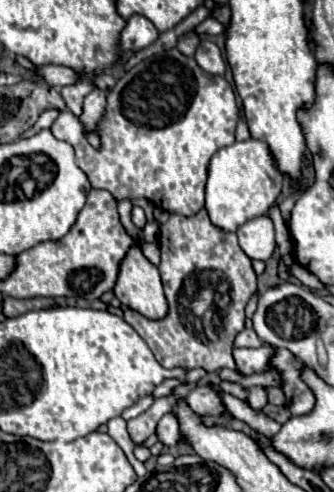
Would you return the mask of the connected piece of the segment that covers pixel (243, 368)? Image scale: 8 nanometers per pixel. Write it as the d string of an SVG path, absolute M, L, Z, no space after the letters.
M262 344L258 348L236 348L234 350L236 370L240 376L250 376L252 372L262 374L266 370L272 370L270 356L274 356L274 348L268 344Z

